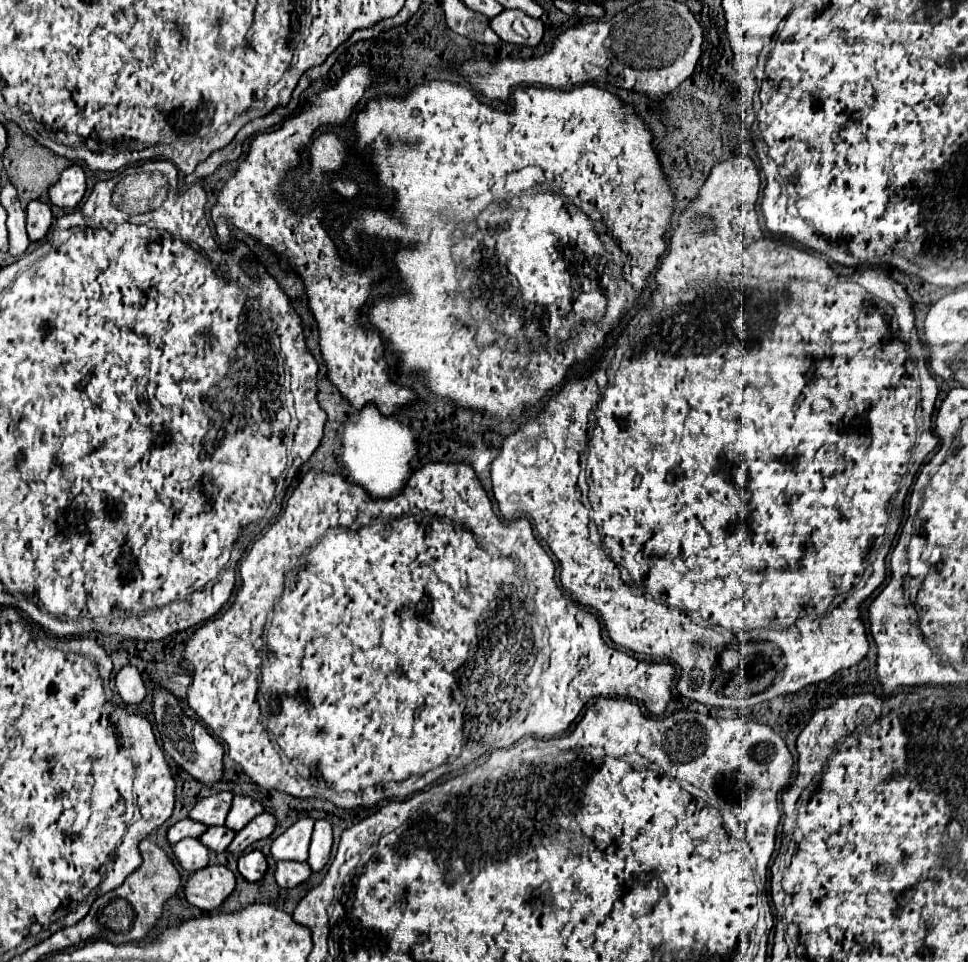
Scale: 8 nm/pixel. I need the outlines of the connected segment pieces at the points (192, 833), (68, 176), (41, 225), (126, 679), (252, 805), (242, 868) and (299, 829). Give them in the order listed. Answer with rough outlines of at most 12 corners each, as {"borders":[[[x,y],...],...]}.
{"borders":[[[182,819],[168,829],[168,843],[198,839],[206,831],[192,819]],[[80,165],[64,169],[50,187],[50,203],[74,209],[86,191]],[[30,201],[26,231],[40,241],[52,225],[48,203]],[[136,667],[116,673],[116,689],[126,703],[144,699],[146,689]],[[252,797],[232,799],[226,827],[240,831],[264,809]],[[260,851],[238,859],[238,871],[250,883],[266,873]],[[314,819],[288,827],[270,847],[276,861],[306,861]]]}

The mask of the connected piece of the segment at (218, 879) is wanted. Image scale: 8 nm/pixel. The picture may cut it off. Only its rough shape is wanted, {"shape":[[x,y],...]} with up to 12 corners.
{"shape":[[224,865],[196,871],[184,885],[190,905],[212,911],[234,891]]}

